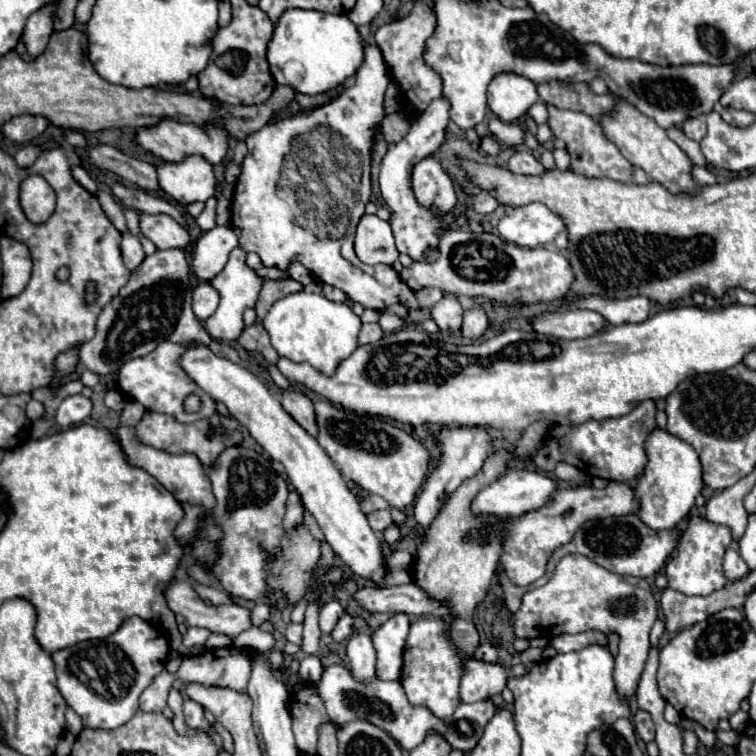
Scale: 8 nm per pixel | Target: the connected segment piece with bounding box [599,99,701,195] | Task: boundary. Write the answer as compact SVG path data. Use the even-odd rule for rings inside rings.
M621 99L619 113L615 113L615 117L601 117L599 121L605 129L607 139L613 141L619 147L619 151L635 167L641 167L651 177L651 181L661 183L673 195L683 195L683 193L697 195L701 191L701 185L691 175L691 169L693 169L691 159L681 151L681 147L677 143L673 143L667 137L663 127L659 127L655 121L651 121L651 117L639 113L633 105L629 105L627 101Z

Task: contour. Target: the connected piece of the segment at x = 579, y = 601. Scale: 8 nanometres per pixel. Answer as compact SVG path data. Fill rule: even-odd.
M571 553L571 555L565 555L559 561L559 565L553 571L553 577L543 587L531 589L521 597L519 611L511 613L511 625L513 625L515 637L523 637L523 639L535 639L535 637L541 637L541 635L543 637L555 637L555 635L561 635L565 631L569 635L583 633L583 631L589 631L589 629L615 631L621 637L619 653L617 653L617 661L615 661L615 683L617 683L619 695L631 699L635 695L639 677L643 673L643 667L645 667L645 661L647 661L647 655L649 655L649 649L651 649L649 631L651 631L657 615L659 615L659 607L657 607L657 601L653 597L651 583L647 579L611 573L611 571L603 569L601 565L593 563L591 559Z

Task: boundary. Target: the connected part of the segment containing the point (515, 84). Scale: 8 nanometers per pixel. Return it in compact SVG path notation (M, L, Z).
M497 73L487 89L491 111L501 121L517 121L525 111L539 101L537 87L531 79L517 73Z

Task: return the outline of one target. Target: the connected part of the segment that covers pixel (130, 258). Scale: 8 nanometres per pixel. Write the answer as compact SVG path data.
M123 233L123 239L121 239L121 255L123 255L123 261L127 265L127 269L135 269L141 265L141 261L145 259L145 253L143 253L143 247L139 243L139 239L131 233Z

